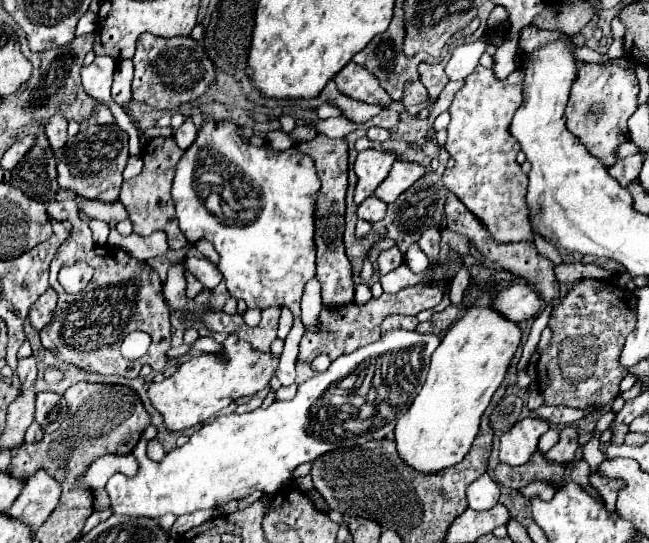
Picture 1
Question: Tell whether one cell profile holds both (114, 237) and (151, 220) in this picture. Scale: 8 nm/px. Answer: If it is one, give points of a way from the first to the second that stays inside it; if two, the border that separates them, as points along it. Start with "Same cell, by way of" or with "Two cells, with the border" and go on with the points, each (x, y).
Two cells, with the border (133, 232), (139, 234), (139, 236), (147, 237), (153, 234), (153, 232), (163, 231), (164, 235), (168, 238), (170, 248)

